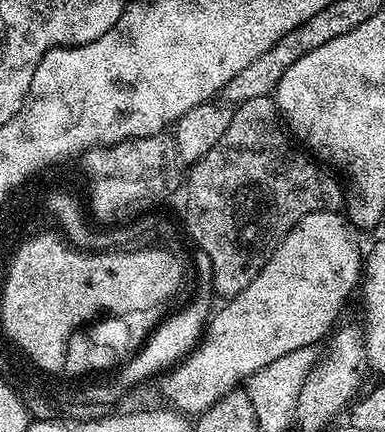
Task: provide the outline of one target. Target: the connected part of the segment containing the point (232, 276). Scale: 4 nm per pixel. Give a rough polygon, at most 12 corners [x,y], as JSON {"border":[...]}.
{"border":[[271,95],[232,110],[185,179],[216,296],[345,191]]}

